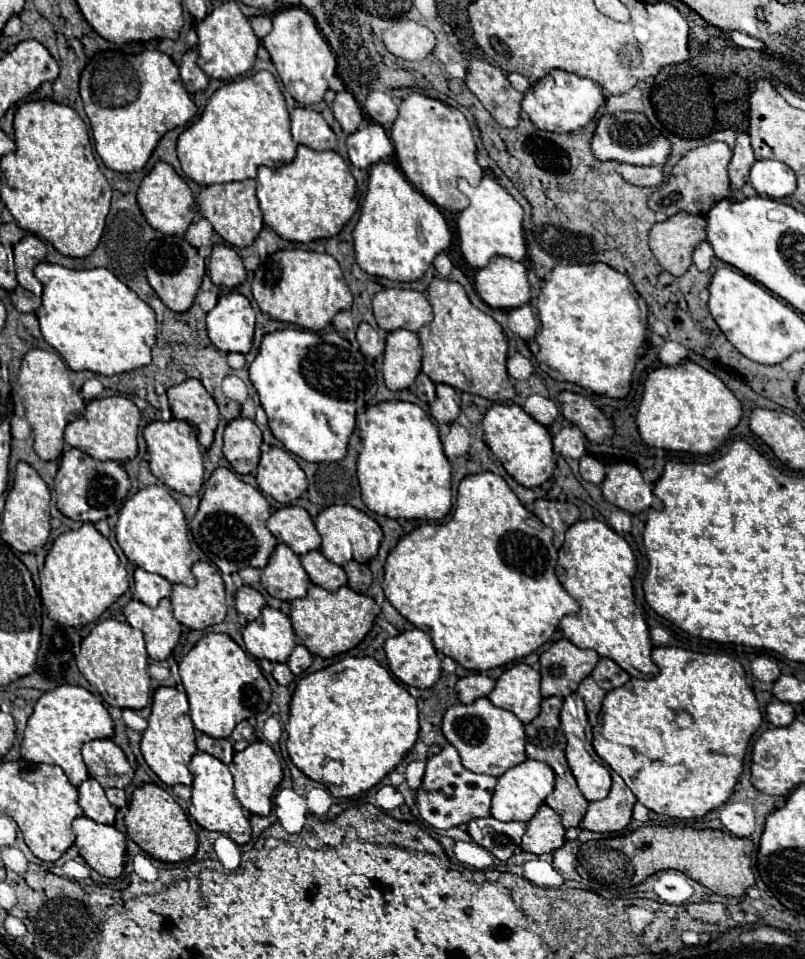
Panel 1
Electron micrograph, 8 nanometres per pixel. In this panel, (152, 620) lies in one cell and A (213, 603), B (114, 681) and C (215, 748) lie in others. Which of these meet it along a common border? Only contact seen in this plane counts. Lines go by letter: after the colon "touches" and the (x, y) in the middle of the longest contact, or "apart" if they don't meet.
A: touches (173, 613)
B: touches (143, 639)
C: apart

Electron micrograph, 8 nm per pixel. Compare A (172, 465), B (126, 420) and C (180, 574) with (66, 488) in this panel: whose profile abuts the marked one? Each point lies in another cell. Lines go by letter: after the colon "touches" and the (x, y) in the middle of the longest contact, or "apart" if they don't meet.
A: apart
B: touches (93, 457)
C: touches (123, 502)

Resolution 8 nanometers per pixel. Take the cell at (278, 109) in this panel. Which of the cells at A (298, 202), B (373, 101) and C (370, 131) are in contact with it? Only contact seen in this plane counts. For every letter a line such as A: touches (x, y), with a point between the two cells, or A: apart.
A: touches (276, 167)
B: apart
C: apart

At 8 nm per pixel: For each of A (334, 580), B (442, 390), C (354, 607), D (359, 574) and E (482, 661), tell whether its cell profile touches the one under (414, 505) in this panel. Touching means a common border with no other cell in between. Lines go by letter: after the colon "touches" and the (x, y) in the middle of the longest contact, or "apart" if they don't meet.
A: apart
B: touches (431, 416)
C: apart
D: apart
E: touches (449, 515)

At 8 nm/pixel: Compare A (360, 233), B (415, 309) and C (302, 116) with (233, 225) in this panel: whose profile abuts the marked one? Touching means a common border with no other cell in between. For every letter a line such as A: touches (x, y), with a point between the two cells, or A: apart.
A: apart
B: apart
C: apart

